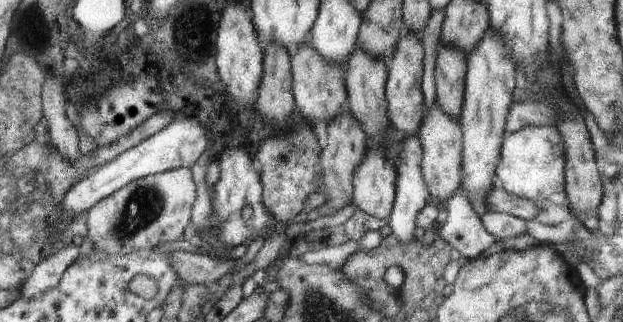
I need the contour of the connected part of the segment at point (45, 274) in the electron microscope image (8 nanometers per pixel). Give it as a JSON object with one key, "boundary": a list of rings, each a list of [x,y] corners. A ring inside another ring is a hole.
{"boundary":[[[70,243],[68,247],[56,251],[50,257],[46,257],[44,261],[35,264],[35,268],[30,277],[20,287],[21,297],[24,299],[34,299],[44,295],[48,289],[52,289],[58,285],[62,274],[74,261],[80,257],[80,247],[74,243]]]}

